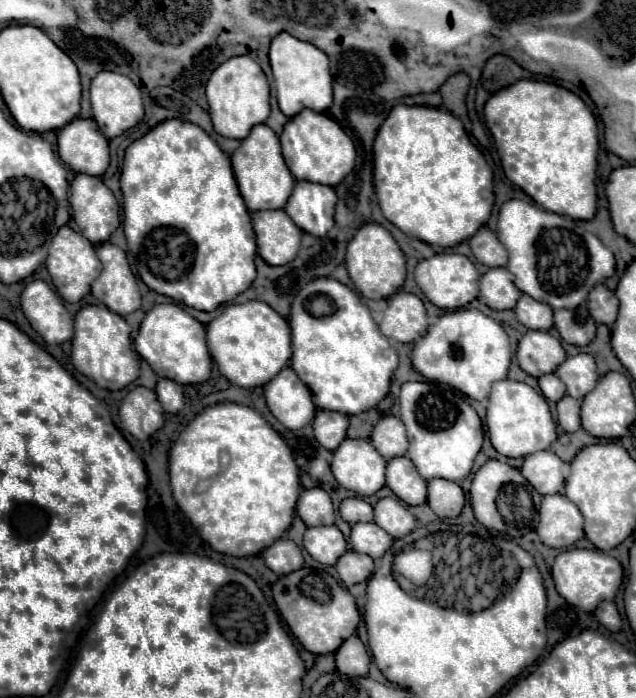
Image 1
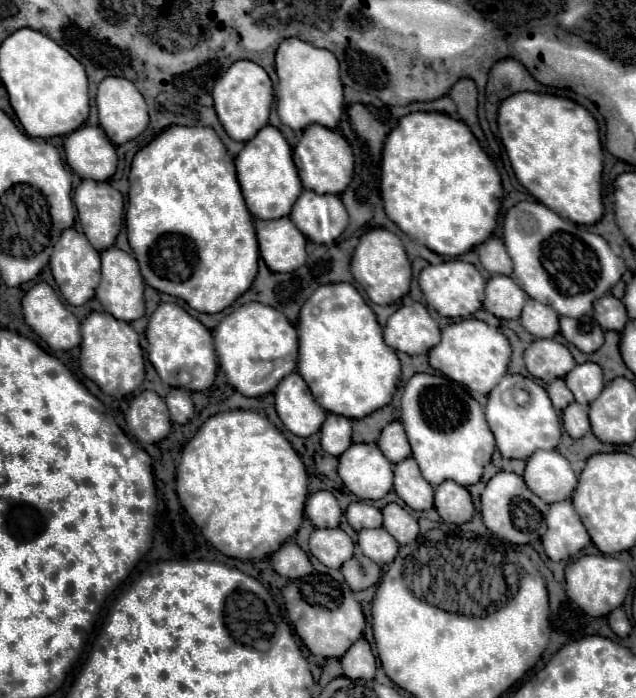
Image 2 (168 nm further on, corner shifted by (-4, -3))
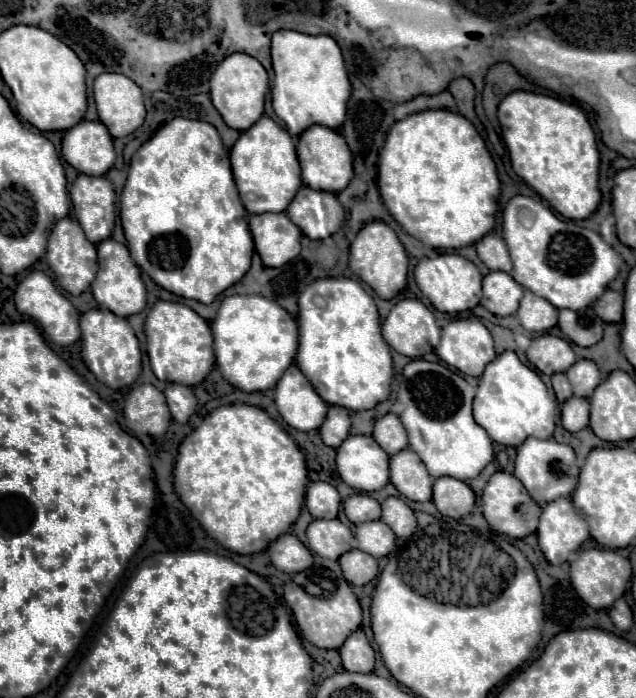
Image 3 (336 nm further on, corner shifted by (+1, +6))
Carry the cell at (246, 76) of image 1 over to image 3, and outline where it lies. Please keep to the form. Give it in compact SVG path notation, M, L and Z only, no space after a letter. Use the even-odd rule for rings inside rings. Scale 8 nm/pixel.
M232 53L226 57L210 77L210 97L228 127L244 131L264 113L264 97L268 91L266 69L246 53Z

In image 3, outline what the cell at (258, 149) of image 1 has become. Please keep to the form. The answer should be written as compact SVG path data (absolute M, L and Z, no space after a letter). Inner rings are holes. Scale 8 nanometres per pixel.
M262 115L262 119L258 119L250 129L242 131L240 139L230 149L230 163L236 187L240 191L240 199L250 215L286 211L302 185L296 147L290 133L266 115Z

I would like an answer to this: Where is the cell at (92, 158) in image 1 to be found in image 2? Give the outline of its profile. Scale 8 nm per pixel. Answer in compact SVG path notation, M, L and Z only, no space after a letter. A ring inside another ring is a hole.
M81 126L65 136L65 160L81 178L109 180L117 168L115 144L101 126Z

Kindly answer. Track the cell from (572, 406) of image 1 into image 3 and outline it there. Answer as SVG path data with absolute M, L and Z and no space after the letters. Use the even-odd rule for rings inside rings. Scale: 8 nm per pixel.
M572 397L562 405L562 425L566 431L576 433L588 427L588 409L590 403L584 397Z

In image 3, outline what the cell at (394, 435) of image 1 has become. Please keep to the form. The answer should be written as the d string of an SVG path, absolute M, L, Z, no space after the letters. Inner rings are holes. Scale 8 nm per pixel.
M388 413L380 419L376 419L374 423L374 439L378 441L378 445L390 455L390 453L398 453L402 449L408 447L408 437L406 437L406 429L402 425L402 421L398 419L398 415Z

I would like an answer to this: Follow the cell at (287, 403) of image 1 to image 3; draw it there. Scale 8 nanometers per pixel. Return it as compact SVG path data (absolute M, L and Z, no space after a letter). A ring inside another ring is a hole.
M290 365L276 385L276 407L290 427L314 431L326 419L328 403L318 397L304 373L296 365Z

